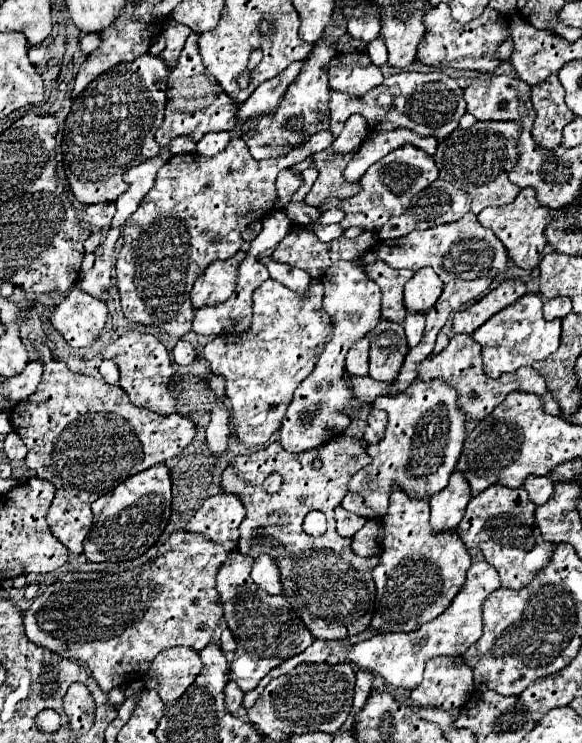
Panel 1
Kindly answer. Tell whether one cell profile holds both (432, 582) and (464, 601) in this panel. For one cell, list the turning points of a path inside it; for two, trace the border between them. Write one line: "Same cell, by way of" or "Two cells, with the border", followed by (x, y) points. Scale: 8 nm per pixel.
Two cells, with the border (409, 632), (419, 629), (446, 611), (454, 597), (458, 595), (466, 584), (467, 572), (473, 563)

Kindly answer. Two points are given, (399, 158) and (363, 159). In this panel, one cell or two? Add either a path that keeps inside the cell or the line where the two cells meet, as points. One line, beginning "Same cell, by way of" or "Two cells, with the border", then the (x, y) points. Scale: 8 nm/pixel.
Two cells, with the border (357, 183), (360, 177), (370, 168), (370, 165), (385, 157), (390, 151), (399, 149), (402, 145), (412, 144), (426, 153)

